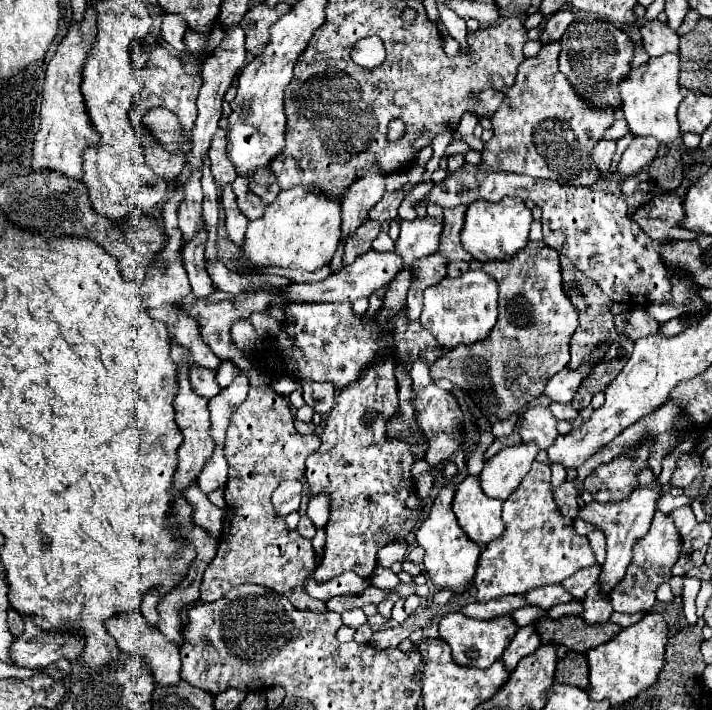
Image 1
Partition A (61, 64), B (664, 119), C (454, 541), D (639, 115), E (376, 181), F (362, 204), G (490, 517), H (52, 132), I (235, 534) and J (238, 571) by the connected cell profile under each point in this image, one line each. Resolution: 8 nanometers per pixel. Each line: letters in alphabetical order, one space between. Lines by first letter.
A H
B D
C
E F
G
I J

